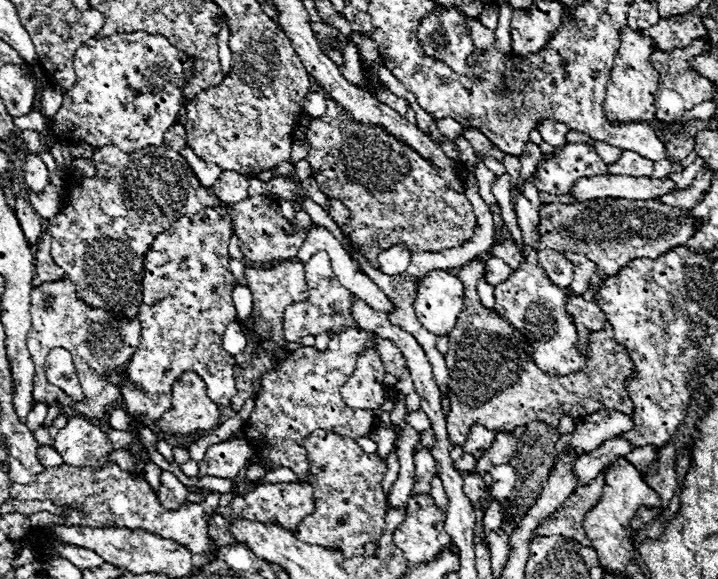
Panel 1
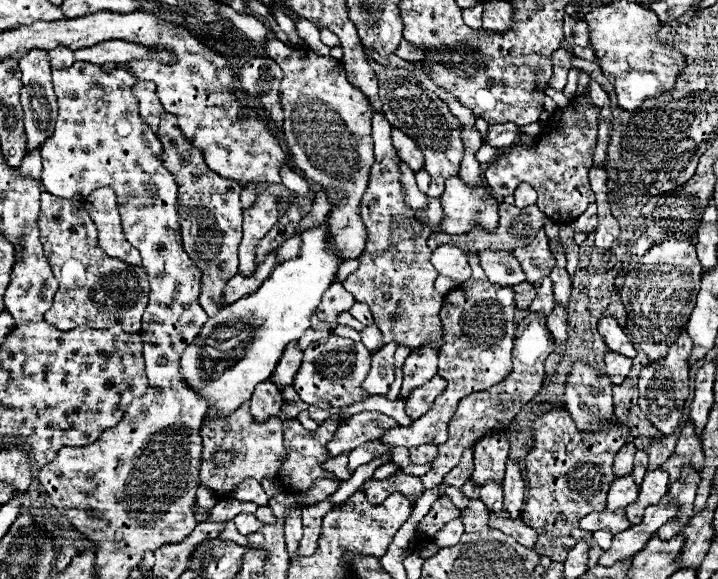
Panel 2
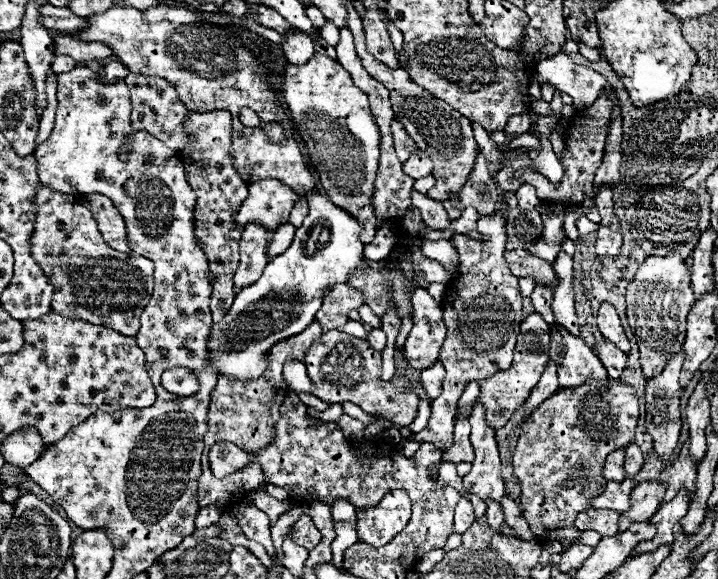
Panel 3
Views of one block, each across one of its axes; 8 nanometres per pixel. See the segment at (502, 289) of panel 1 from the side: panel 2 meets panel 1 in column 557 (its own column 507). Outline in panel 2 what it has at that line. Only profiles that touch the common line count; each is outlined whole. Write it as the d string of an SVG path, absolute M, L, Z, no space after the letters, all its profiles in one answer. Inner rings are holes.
M466 252L472 266L472 276L456 290L446 294L440 320L444 330L444 346L440 350L438 374L448 382L446 390L436 398L432 410L420 416L412 426L400 426L384 432L380 438L388 446L420 446L420 444L444 444L448 440L448 422L456 412L458 402L476 392L492 388L512 372L512 340L514 340L514 286L492 284L480 268L477 253Z

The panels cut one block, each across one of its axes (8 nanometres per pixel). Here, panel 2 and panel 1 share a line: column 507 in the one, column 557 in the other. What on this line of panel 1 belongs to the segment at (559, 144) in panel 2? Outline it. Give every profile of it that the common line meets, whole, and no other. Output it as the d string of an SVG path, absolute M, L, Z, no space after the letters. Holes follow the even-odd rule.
M566 144L552 158L542 160L536 168L534 186L540 192L562 196L568 194L576 180L606 176L608 164L586 144Z

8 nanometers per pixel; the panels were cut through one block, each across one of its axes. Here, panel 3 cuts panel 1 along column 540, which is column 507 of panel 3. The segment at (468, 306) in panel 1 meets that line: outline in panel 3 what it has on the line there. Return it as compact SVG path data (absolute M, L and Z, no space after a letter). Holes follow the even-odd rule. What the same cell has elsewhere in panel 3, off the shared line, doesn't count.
M530 314L520 324L520 336L518 336L518 344L514 350L514 362L512 362L510 370L500 372L498 376L490 378L490 382L480 382L480 394L476 400L484 406L486 424L490 428L494 428L494 430L502 428L510 420L514 410L526 402L526 398L530 396L532 388L538 384L538 380L546 368L548 352L550 352L550 324L546 324L540 314Z

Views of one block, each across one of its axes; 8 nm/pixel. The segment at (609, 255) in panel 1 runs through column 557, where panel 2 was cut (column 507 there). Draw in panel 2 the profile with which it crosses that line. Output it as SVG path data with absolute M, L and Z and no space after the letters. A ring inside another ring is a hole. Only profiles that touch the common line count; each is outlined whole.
M502 202L498 206L498 216L500 216L500 220L498 220L498 226L496 226L494 232L486 232L482 228L474 228L470 234L460 234L460 236L434 232L428 238L428 246L430 246L430 250L436 250L440 244L454 244L454 246L458 246L462 250L472 250L472 252L512 250L512 248L518 248L518 246L528 246L536 238L538 230L548 222L548 218L536 206L532 206L532 208L516 208L514 204L506 204L506 202Z

